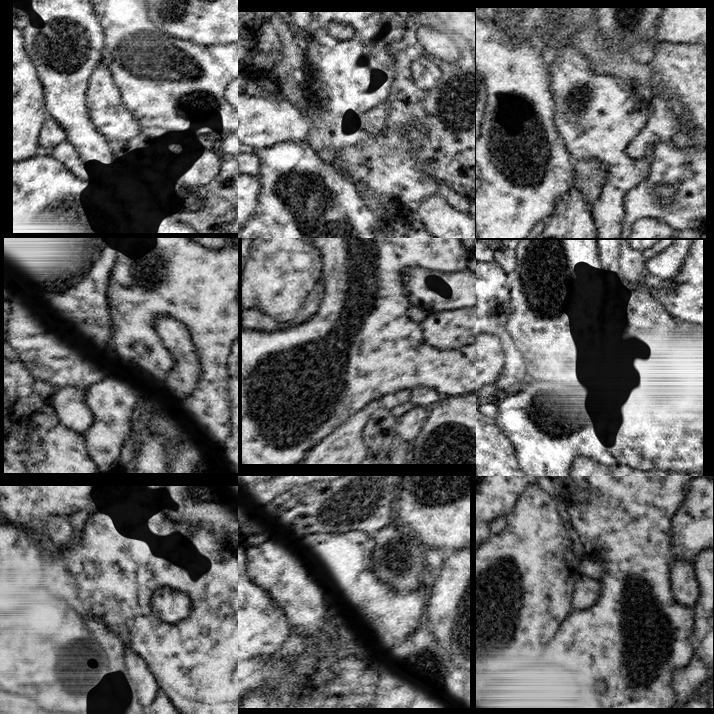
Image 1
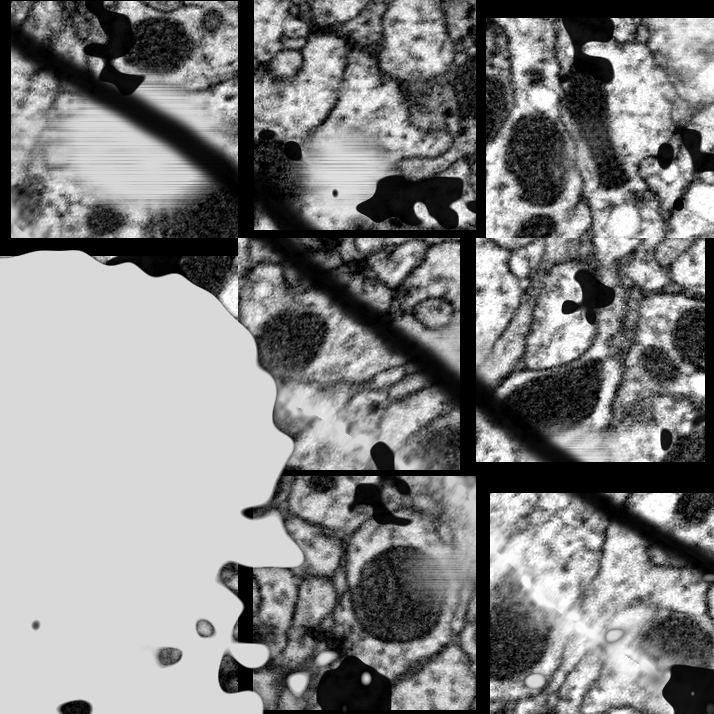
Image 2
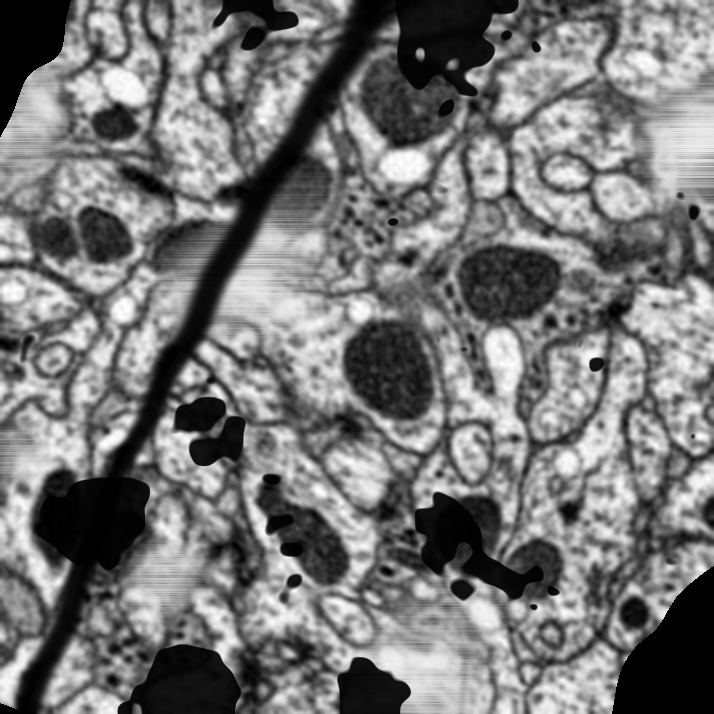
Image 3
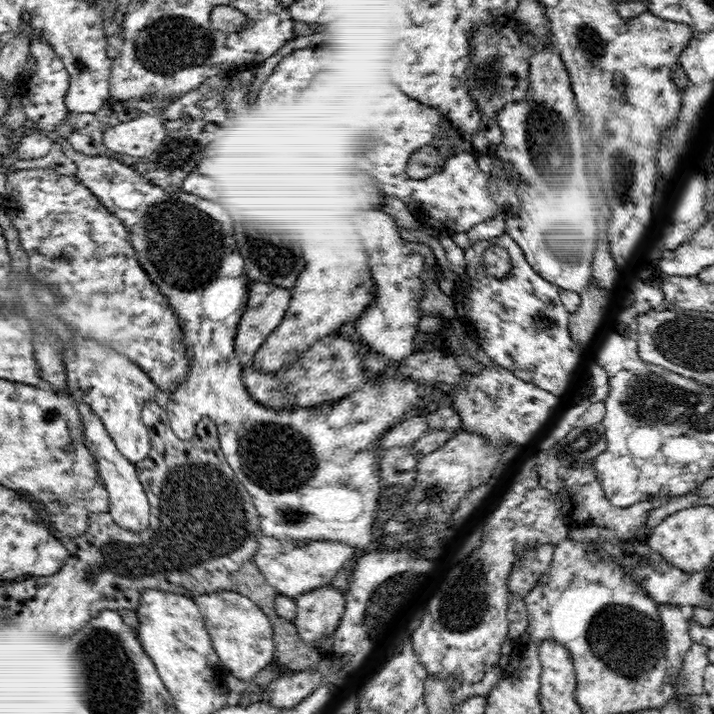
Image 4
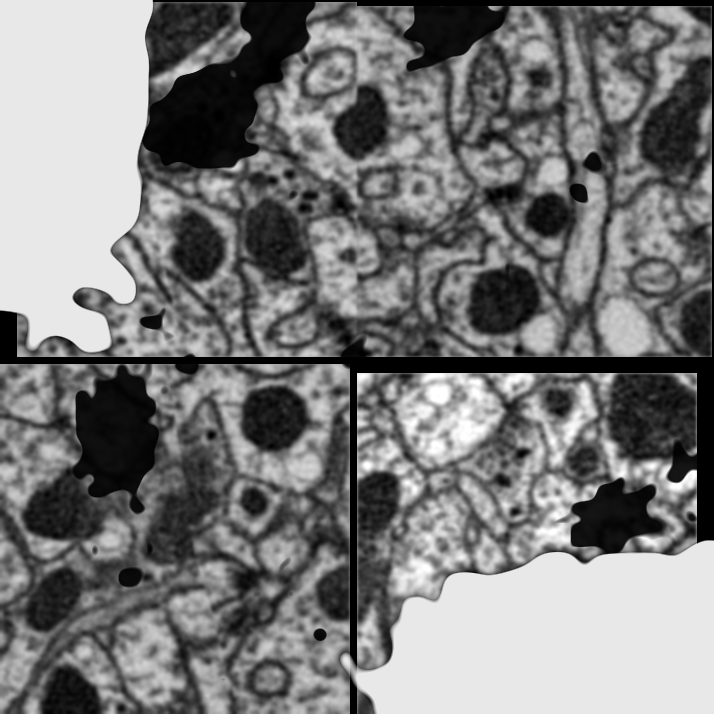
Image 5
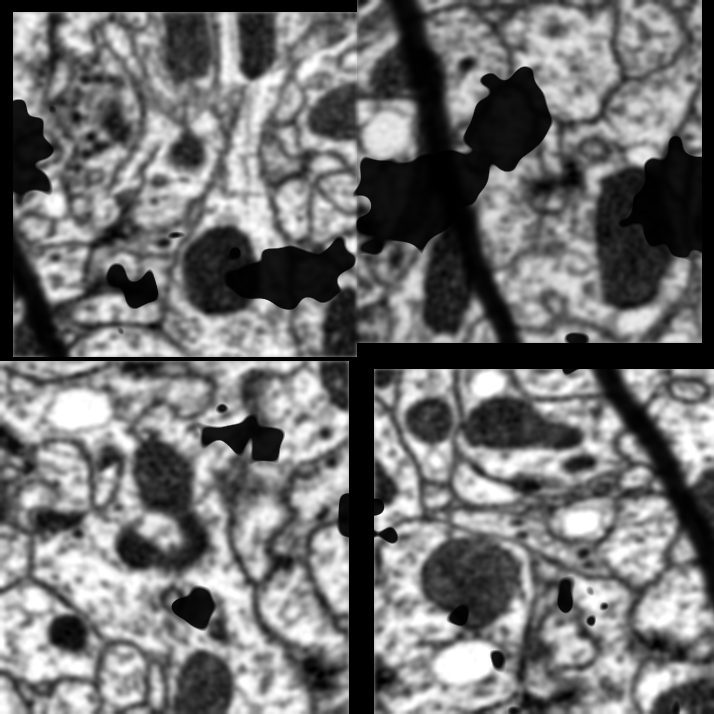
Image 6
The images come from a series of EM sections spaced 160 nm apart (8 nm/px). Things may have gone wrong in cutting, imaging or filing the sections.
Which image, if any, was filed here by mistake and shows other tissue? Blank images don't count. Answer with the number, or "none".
none

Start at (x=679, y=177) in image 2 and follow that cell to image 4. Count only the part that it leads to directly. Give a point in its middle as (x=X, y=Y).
(x=666, y=421)

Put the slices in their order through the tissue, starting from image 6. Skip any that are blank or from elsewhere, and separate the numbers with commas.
6, 1, 3, 2, 4, 5

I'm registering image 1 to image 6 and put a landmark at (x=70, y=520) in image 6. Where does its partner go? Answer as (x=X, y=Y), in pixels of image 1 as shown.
(x=69, y=514)

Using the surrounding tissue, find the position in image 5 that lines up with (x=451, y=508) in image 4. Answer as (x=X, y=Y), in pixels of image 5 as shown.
(x=390, y=501)

